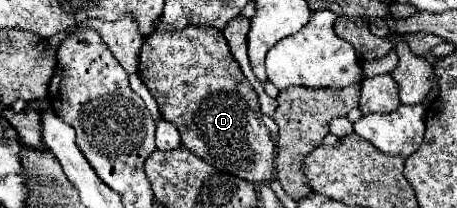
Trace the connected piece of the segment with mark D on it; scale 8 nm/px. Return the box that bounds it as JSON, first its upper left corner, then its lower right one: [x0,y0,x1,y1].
[139,23,275,183]

